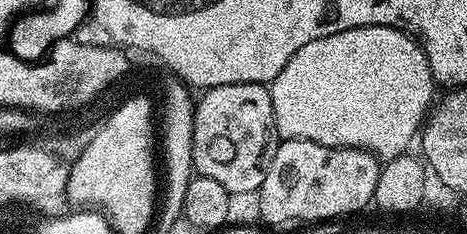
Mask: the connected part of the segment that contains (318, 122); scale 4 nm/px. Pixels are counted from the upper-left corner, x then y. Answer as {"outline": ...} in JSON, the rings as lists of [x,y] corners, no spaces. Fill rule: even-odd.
{"outline":[[[367,25],[306,43],[271,83],[276,132],[286,141],[313,141],[331,149],[365,149],[381,162],[403,157],[434,104],[434,82],[423,49],[401,29]]]}

